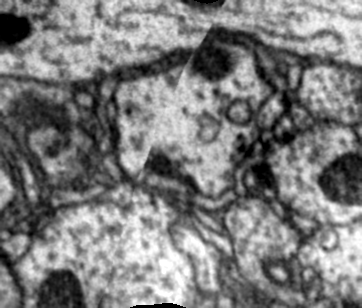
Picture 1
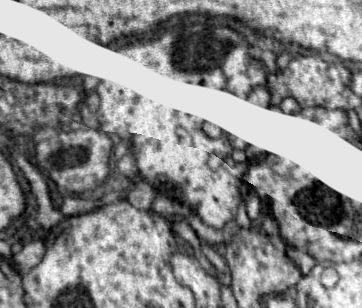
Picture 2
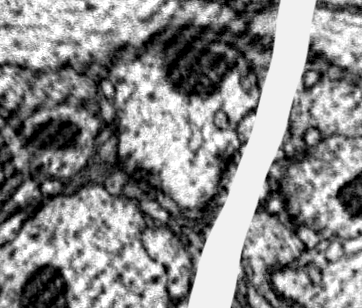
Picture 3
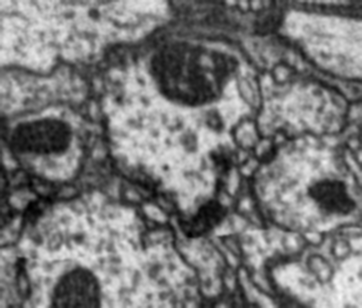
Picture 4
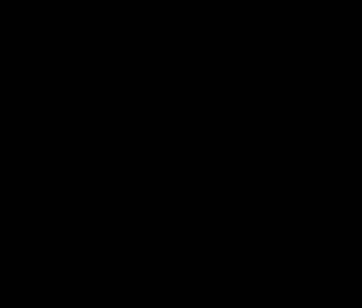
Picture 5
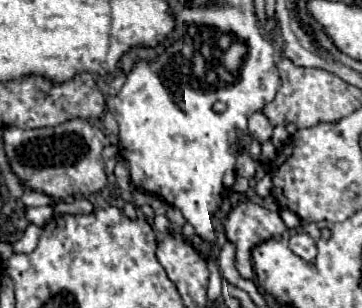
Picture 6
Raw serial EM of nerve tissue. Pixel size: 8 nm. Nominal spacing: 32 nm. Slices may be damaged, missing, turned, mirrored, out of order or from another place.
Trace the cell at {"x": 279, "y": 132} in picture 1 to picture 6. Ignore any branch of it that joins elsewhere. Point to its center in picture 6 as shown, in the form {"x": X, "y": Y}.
{"x": 280, "y": 136}

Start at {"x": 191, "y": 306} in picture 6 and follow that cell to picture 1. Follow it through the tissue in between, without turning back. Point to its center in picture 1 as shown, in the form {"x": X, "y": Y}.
{"x": 207, "y": 259}

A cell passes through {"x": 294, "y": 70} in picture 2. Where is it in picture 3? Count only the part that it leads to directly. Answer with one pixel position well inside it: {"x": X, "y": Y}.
{"x": 336, "y": 108}

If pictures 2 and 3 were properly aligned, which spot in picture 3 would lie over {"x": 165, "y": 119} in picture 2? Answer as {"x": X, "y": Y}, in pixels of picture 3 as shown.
{"x": 178, "y": 115}

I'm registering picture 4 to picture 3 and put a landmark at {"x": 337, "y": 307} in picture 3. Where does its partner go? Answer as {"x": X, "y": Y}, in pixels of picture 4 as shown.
{"x": 346, "y": 305}

